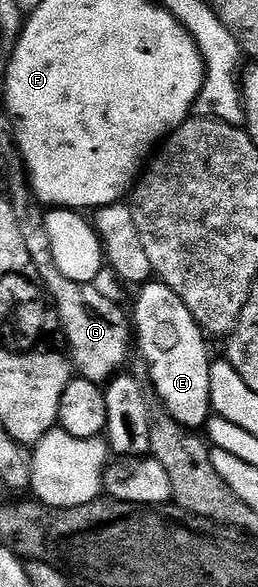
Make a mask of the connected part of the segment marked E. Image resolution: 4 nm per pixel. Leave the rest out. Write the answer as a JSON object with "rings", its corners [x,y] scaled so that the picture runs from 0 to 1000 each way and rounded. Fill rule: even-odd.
{"rings":[[[593,475],[543,487],[531,528],[512,530],[523,555],[523,588],[547,593],[547,608],[578,627],[593,663],[628,683],[636,702],[659,704],[713,731],[736,734],[795,727],[826,704],[818,683],[818,606],[798,569],[760,543],[725,530],[709,509]]]}

